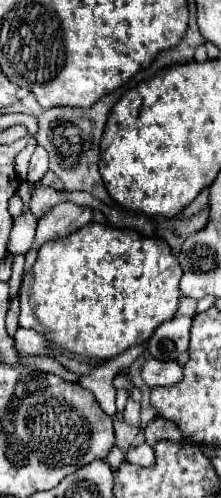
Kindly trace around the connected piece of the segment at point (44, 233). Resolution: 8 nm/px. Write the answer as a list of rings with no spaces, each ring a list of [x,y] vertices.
[[[63,202],[39,220],[39,226],[35,232],[35,246],[41,246],[41,244],[55,240],[55,238],[63,238],[63,236],[75,232],[77,228],[85,226],[91,220],[93,220],[91,208]]]

